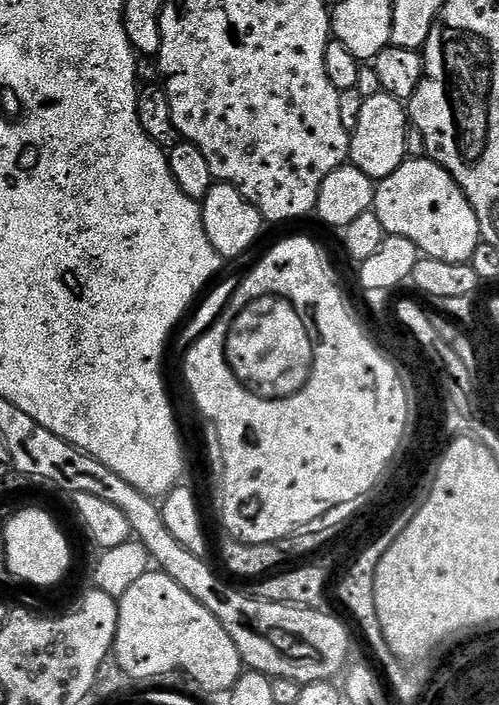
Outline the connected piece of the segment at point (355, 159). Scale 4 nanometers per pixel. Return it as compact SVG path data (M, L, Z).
M385 92L374 94L374 98L364 98L362 111L358 114L358 126L354 126L348 138L348 160L374 182L390 178L390 174L394 174L394 170L409 159L406 150L406 130L409 126L405 101Z

